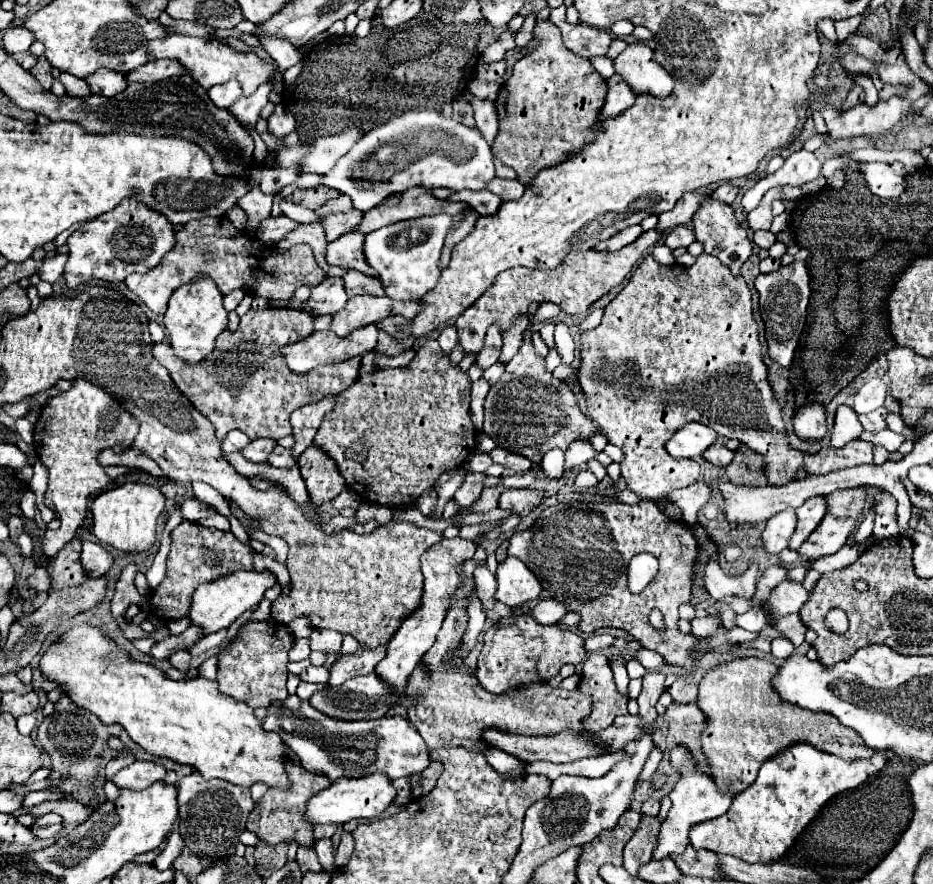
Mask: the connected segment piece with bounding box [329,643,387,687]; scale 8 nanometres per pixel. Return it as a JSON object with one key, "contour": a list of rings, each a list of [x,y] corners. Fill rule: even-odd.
{"contour":[[[383,643],[377,649],[359,647],[355,653],[341,655],[329,669],[329,685],[339,687],[341,683],[345,683],[345,679],[371,673],[375,665],[385,657],[385,651],[387,651],[387,643]]]}

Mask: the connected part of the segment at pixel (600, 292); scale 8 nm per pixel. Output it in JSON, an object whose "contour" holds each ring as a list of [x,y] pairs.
{"contour":[[[655,229],[645,231],[633,245],[627,245],[615,253],[607,251],[571,251],[565,255],[561,265],[555,269],[539,271],[539,269],[527,269],[527,267],[513,267],[503,271],[495,285],[487,289],[463,315],[457,317],[457,337],[459,345],[463,347],[465,355],[475,355],[483,349],[485,333],[491,325],[497,325],[501,333],[505,333],[509,327],[513,327],[513,319],[519,315],[529,313],[531,303],[555,303],[561,307],[567,315],[579,315],[585,313],[597,299],[607,295],[613,287],[617,287],[637,263],[645,257],[645,253],[659,241],[659,233]]]}

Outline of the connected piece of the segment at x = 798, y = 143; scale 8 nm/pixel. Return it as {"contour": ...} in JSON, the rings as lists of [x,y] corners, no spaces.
{"contour":[[[807,117],[805,125],[803,125],[801,133],[795,137],[795,141],[793,141],[793,143],[789,143],[787,147],[783,147],[783,149],[781,149],[781,157],[783,157],[783,159],[787,159],[791,153],[795,153],[795,151],[803,149],[803,143],[805,143],[807,139],[811,139],[813,135],[815,135],[815,133],[813,133],[813,119],[811,119],[811,117]]]}

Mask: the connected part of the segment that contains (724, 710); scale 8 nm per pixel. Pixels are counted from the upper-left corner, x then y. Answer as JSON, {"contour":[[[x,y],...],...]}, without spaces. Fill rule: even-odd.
{"contour":[[[743,657],[711,669],[699,683],[697,703],[707,717],[701,737],[703,753],[711,761],[713,779],[717,779],[721,791],[733,791],[733,795],[745,791],[755,781],[759,767],[793,743],[809,743],[825,753],[849,761],[863,757],[869,759],[875,753],[865,747],[857,731],[841,725],[837,717],[781,701],[771,685],[775,673],[777,665],[771,661]]]}

